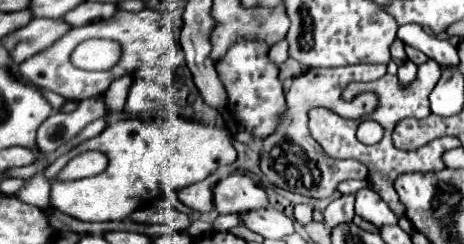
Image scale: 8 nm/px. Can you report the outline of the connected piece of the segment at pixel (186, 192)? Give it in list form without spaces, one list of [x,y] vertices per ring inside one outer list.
[[[216,173],[208,175],[204,181],[198,181],[190,187],[184,187],[178,197],[182,203],[186,203],[188,207],[200,211],[200,213],[206,213],[206,211],[212,211],[212,185],[216,185],[220,177]]]

